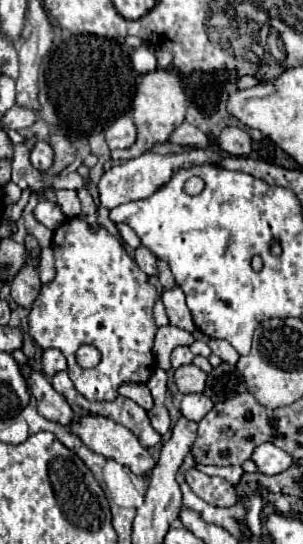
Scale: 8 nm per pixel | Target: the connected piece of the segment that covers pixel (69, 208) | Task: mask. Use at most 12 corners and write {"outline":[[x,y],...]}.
{"outline":[[58,190],[58,206],[66,218],[80,216],[74,190]]}

